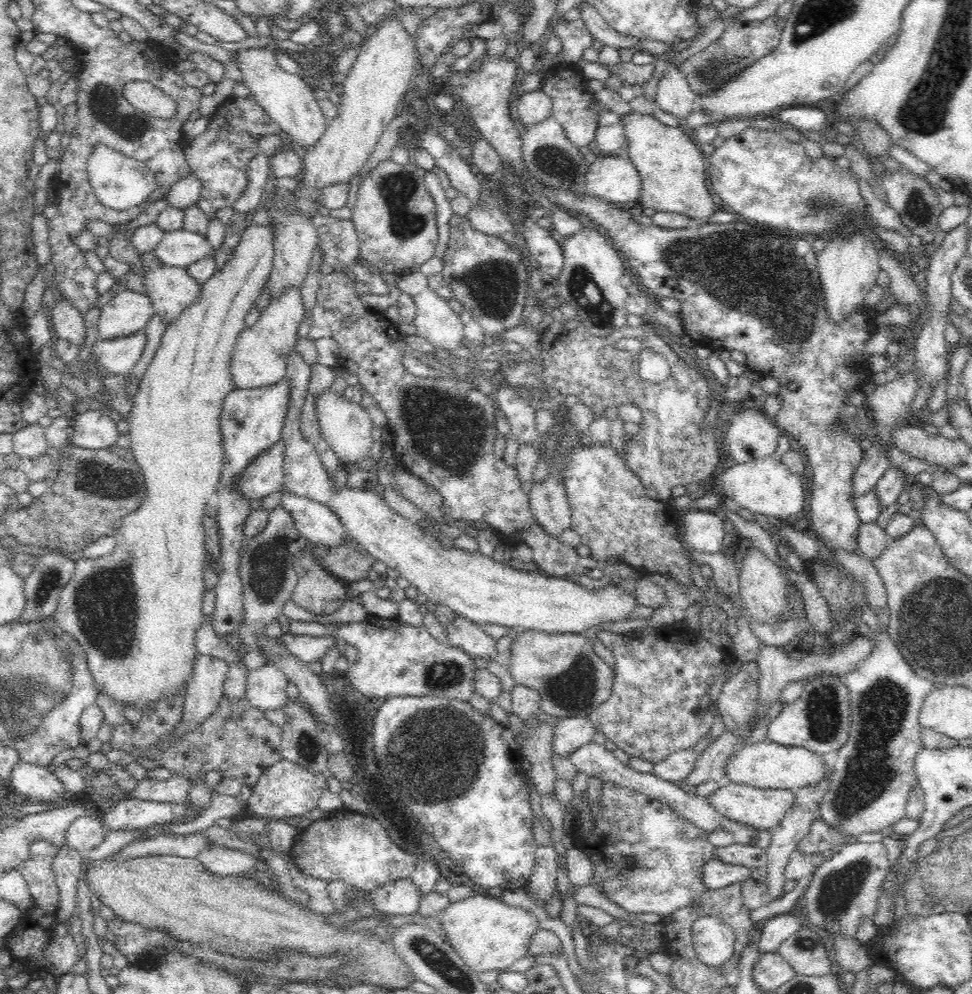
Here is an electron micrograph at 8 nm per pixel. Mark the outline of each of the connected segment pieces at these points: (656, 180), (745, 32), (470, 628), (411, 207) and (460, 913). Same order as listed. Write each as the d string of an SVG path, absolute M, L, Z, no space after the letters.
M633 111L621 116L625 139L628 140L628 155L641 178L641 195L637 202L640 207L665 213L678 213L692 220L708 220L719 206L712 199L712 191L708 185L707 158L701 153L696 140L690 139L685 128L667 126L652 115L644 115Z
M777 15L750 23L736 21L735 16L725 20L726 30L720 38L679 66L690 89L697 97L704 96L708 92L714 92L714 90L720 90L724 84L728 84L728 80L736 78L742 70L746 70L754 62L760 61L760 58L772 54L779 46L786 25L786 20Z
M456 616L452 624L446 624L446 640L448 645L462 650L474 658L484 658L487 662L496 660L498 656L497 641L481 628L481 625Z
M392 159L384 160L361 182L355 205L346 213L358 233L359 257L374 265L379 274L419 268L435 255L436 203L426 190L426 174L413 161L396 164Z
M473 894L450 903L439 915L450 947L460 960L474 972L501 972L529 956L530 944L541 930L538 918L520 906L511 906L496 897Z

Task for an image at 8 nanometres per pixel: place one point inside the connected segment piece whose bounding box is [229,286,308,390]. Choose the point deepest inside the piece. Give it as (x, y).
(259, 359)

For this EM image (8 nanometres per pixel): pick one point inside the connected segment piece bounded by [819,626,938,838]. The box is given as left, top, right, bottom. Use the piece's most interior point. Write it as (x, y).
(873, 777)

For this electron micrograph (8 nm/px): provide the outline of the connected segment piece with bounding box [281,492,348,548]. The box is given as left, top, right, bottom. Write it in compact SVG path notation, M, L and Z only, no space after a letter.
M288 492L283 493L281 504L284 511L289 512L294 519L294 527L300 537L311 546L336 548L348 540L344 525L328 507Z

